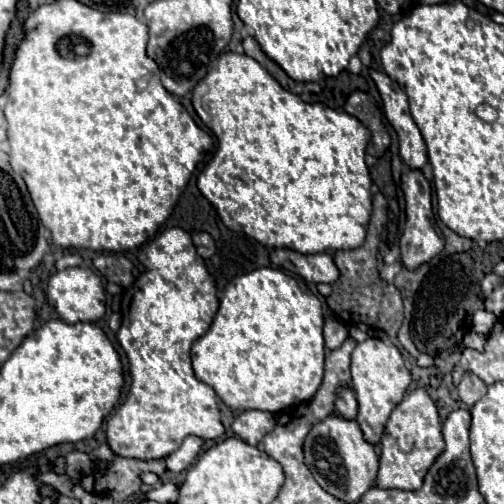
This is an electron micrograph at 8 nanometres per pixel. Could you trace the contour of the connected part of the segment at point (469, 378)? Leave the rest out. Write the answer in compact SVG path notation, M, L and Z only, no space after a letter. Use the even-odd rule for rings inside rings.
M466 370L462 374L462 380L458 384L458 394L460 394L460 400L468 406L474 406L486 392L486 384L476 376L472 374L470 370Z

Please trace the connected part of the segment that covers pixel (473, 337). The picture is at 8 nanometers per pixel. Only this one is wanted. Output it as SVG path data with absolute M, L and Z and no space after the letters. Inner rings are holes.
M468 332L466 336L464 336L464 348L472 348L472 350L476 350L476 352L484 352L484 346L486 346L486 338L484 336L480 336L478 332Z

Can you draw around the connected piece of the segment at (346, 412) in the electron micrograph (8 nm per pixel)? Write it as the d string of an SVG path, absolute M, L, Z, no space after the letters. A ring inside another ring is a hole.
M342 388L338 390L338 398L336 398L336 412L338 416L346 418L346 420L356 420L358 416L358 402L352 390Z

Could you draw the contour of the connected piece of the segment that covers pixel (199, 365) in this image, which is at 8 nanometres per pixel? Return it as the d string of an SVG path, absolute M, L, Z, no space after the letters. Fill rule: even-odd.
M258 268L236 276L224 288L220 308L210 330L192 344L192 368L196 378L216 390L222 402L236 412L264 410L280 412L300 402L312 400L324 378L324 338L322 304L302 280L276 268Z

